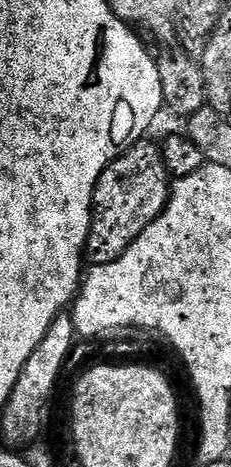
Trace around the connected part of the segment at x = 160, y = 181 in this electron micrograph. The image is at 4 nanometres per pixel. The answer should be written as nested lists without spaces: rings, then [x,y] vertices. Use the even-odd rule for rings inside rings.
[[[138,141],[122,150],[121,155],[114,160],[99,176],[93,188],[93,211],[90,214],[90,224],[85,240],[83,258],[89,266],[111,264],[127,252],[130,244],[149,226],[149,223],[161,215],[167,197],[167,175],[159,161],[159,150],[156,145]]]

